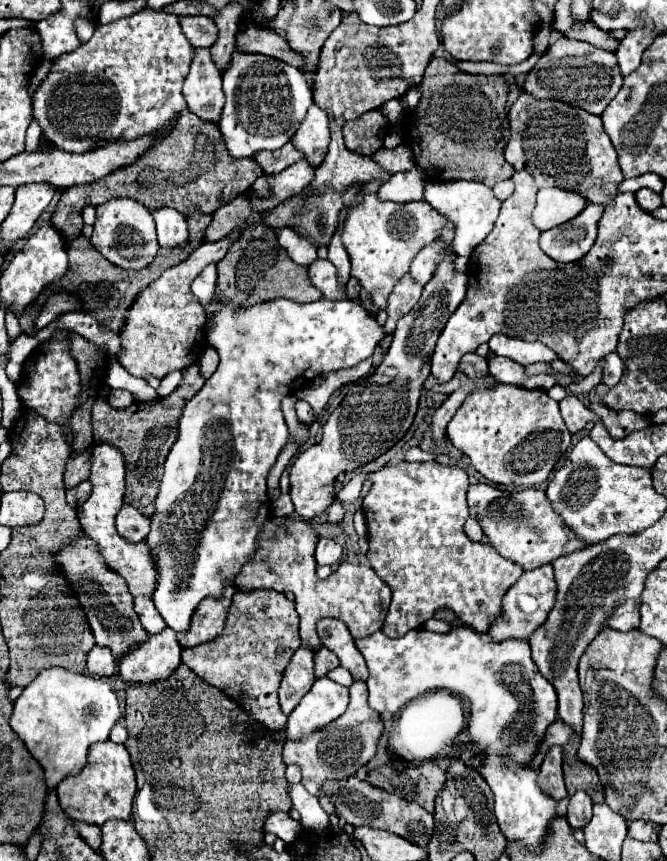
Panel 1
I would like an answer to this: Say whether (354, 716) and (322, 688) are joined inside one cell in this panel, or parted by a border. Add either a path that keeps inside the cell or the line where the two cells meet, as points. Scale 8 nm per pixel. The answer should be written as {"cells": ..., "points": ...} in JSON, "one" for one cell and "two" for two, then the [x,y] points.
{"cells":"two","points":[[286,740],[300,741],[341,717],[349,706],[349,688]]}

